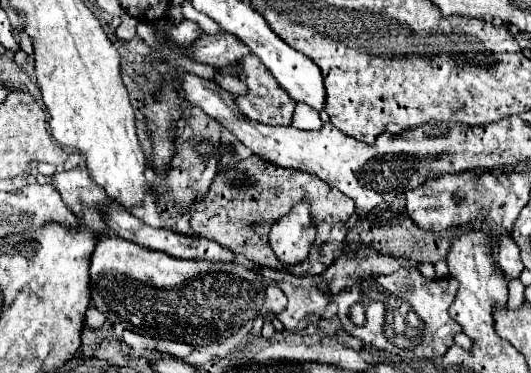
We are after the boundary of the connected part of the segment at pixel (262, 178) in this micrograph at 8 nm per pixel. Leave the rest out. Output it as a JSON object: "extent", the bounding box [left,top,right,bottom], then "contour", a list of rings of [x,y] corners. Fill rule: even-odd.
{"extent":[191,155,355,275],"contour":[[[257,155],[247,157],[245,161],[239,161],[239,171],[245,171],[255,183],[245,189],[235,189],[227,185],[219,175],[215,177],[207,197],[197,205],[195,211],[191,211],[191,227],[207,237],[217,241],[221,247],[231,249],[233,253],[239,253],[263,267],[271,267],[277,271],[293,273],[293,275],[321,275],[335,259],[335,251],[343,249],[343,239],[347,233],[347,219],[355,213],[353,199],[345,197],[339,189],[333,189],[325,185],[315,175],[309,175],[305,171],[297,169],[285,169],[277,167]],[[309,199],[309,211],[313,217],[313,225],[317,229],[315,241],[309,249],[309,257],[305,261],[299,261],[297,265],[285,265],[277,259],[269,245],[269,229],[275,221],[279,221],[297,201]],[[249,221],[257,221],[259,227],[249,229]]]}

